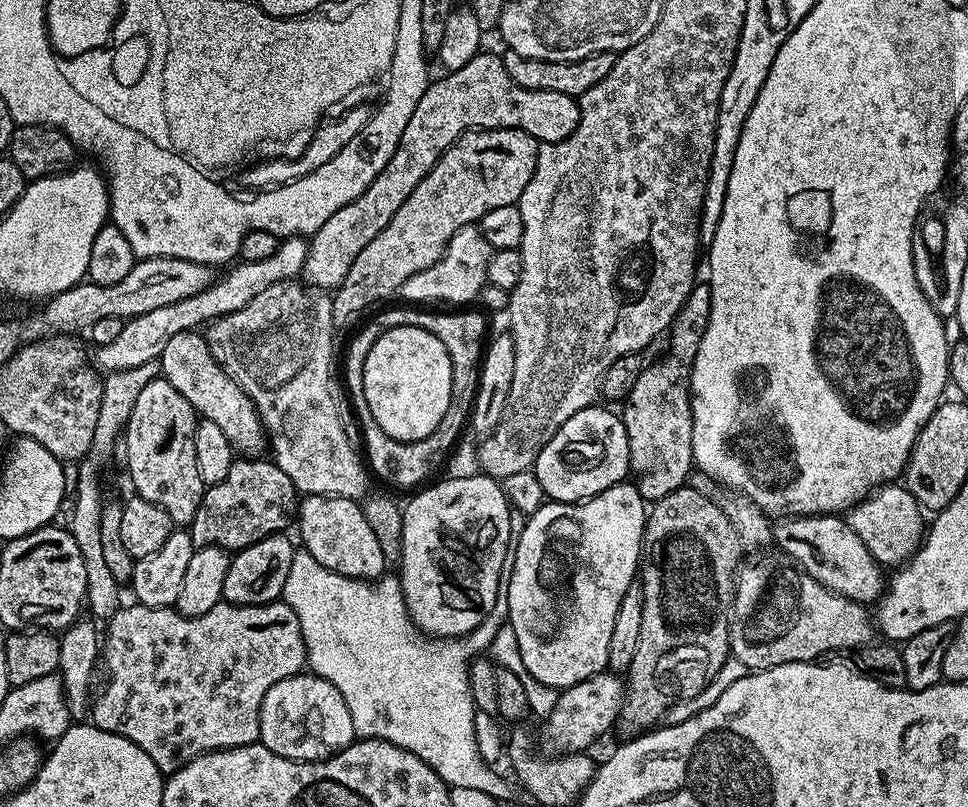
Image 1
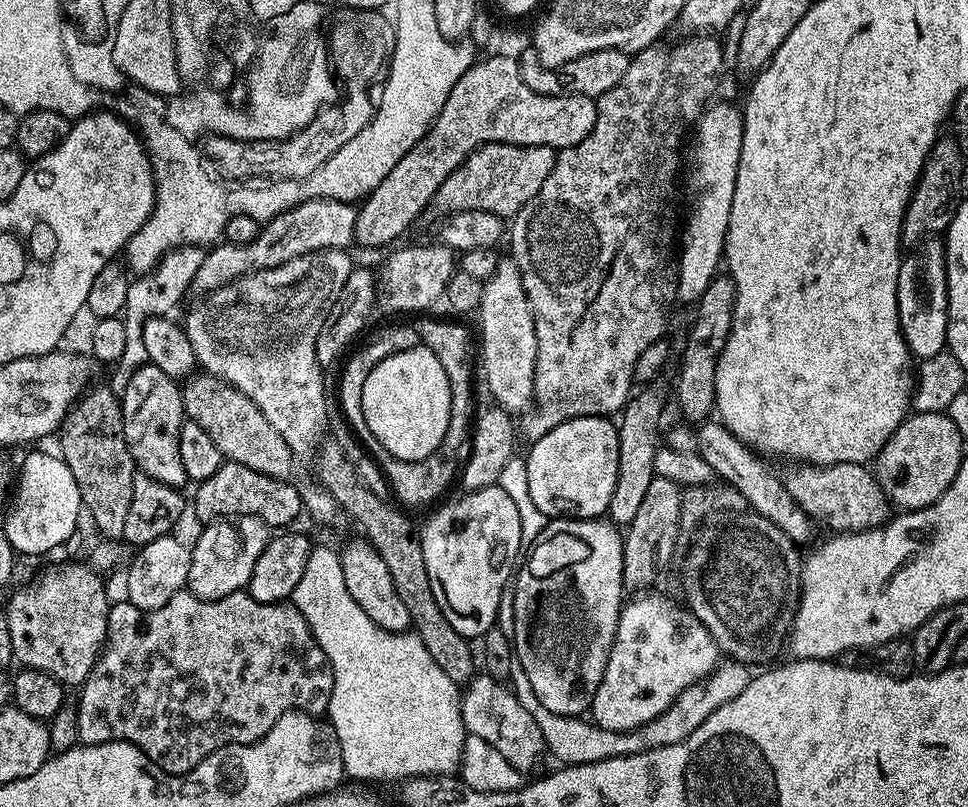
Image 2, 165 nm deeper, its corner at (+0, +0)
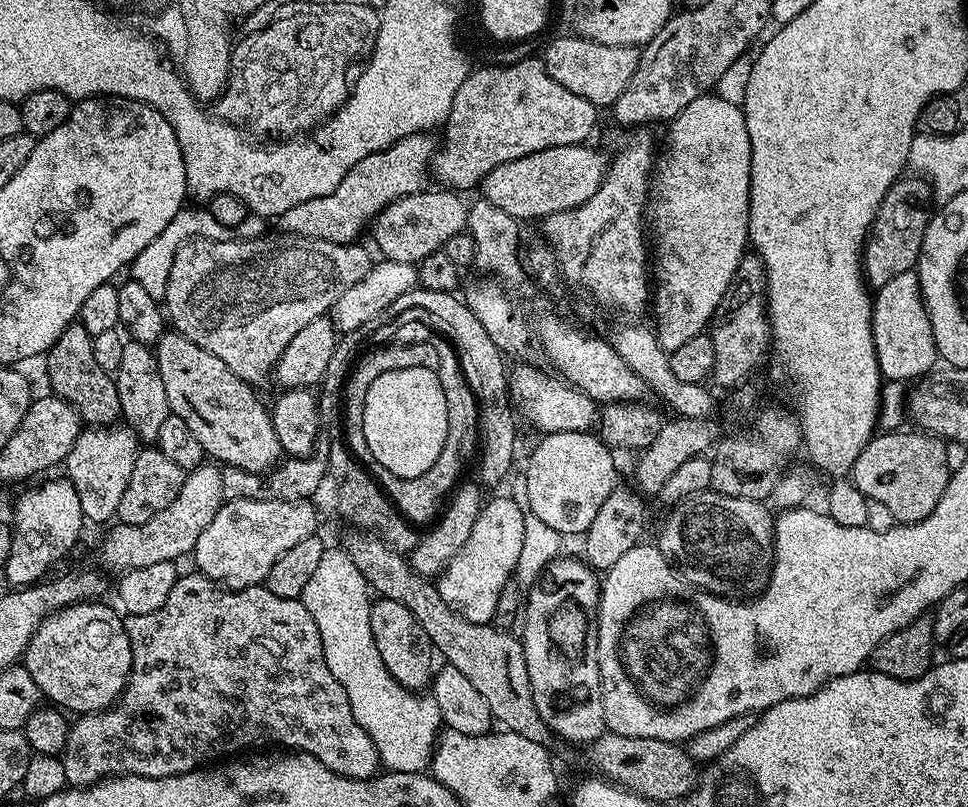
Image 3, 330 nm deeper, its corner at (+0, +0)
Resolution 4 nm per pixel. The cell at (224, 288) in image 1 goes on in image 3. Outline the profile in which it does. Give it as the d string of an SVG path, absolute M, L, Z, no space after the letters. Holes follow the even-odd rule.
M426 132L410 134L386 150L366 154L358 166L338 182L330 194L310 198L310 202L298 202L286 214L279 217L285 233L293 236L304 236L307 240L325 240L335 244L351 244L359 241L364 227L371 225L386 206L421 191L425 187L424 179L429 179L430 165L434 159L438 144Z

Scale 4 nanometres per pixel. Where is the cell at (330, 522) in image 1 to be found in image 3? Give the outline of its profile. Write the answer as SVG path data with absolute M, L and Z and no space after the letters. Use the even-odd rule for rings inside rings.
M383 598L377 599L369 607L368 617L370 630L374 634L374 646L378 646L378 654L382 654L382 662L390 670L392 677L404 688L427 689L434 675L434 667L432 668L434 649L426 630L422 630L418 618L414 618L414 614L410 614L410 610L402 606L402 602Z

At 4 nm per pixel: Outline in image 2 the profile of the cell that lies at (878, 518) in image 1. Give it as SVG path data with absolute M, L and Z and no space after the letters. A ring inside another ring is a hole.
M785 463L784 472L779 473L781 482L790 490L790 498L802 506L802 510L817 525L829 524L831 531L836 534L845 532L865 532L871 528L879 528L890 519L890 501L882 486L876 480L876 473L871 467L862 464L805 464Z

